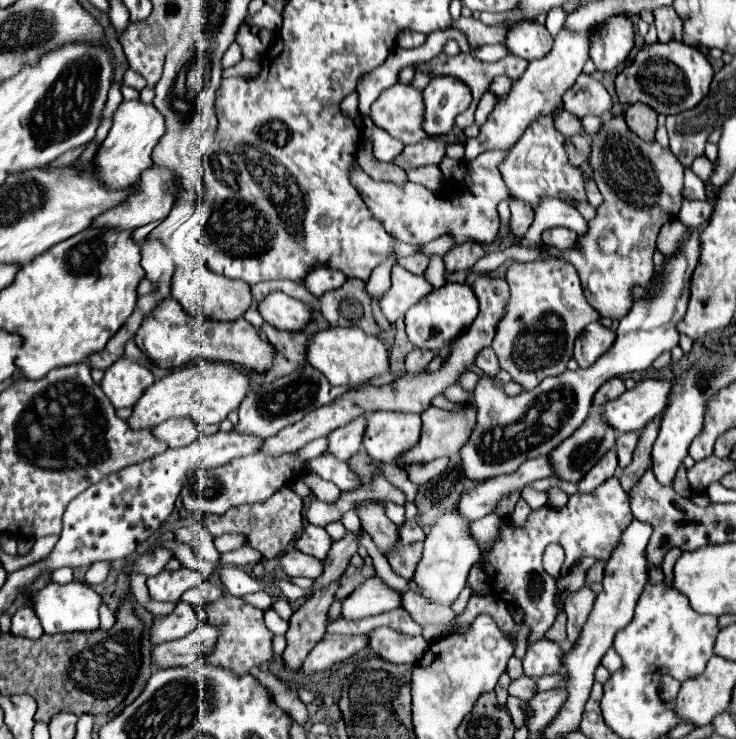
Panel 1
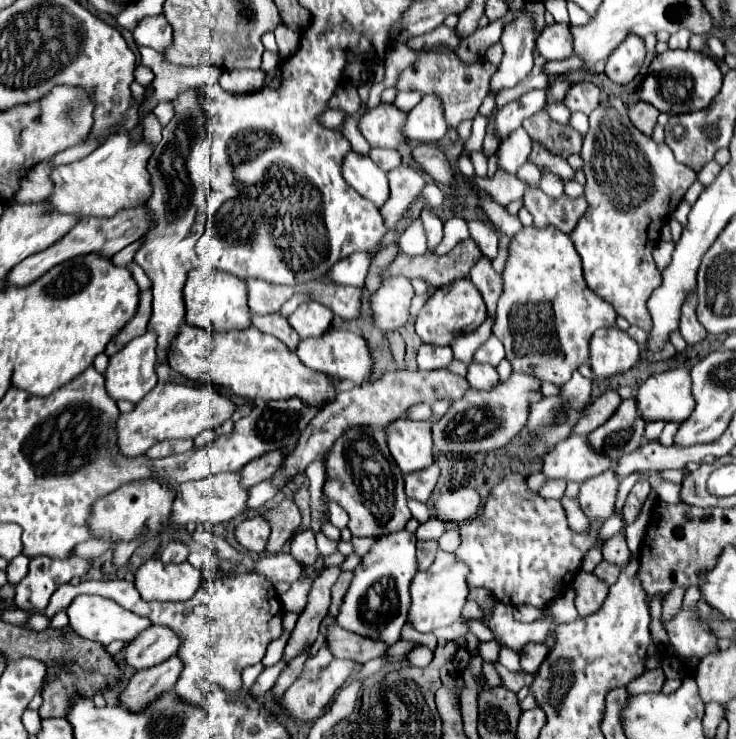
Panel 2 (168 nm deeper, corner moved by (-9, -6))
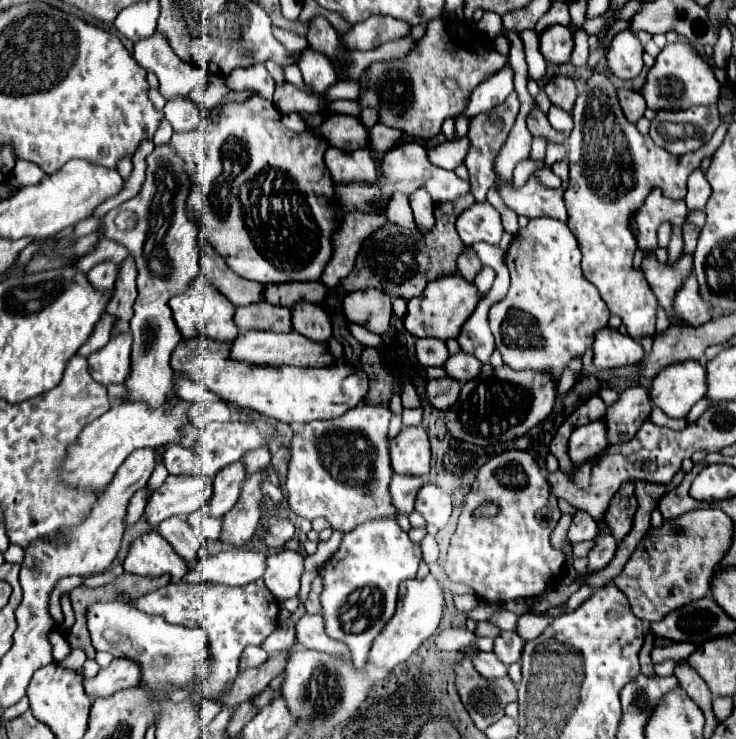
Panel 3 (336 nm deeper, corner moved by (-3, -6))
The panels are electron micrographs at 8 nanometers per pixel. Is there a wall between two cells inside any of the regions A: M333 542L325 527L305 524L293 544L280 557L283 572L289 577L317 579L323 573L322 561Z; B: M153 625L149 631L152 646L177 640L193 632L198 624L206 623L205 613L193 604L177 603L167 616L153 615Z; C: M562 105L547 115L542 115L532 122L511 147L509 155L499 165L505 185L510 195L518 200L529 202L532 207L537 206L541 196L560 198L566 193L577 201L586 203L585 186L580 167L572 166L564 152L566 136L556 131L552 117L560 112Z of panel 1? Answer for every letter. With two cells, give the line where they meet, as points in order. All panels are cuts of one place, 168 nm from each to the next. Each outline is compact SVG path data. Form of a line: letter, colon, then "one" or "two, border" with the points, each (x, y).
A: two, border (292, 545), (300, 551), (322, 560)
B: one
C: one

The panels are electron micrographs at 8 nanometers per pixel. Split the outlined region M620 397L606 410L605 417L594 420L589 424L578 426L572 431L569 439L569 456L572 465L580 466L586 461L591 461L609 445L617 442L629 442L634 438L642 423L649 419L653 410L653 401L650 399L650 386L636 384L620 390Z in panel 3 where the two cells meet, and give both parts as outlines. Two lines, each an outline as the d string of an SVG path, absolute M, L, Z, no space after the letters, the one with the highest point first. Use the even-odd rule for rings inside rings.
M636 384L620 390L620 397L606 410L605 421L609 445L629 442L653 410L650 386Z
M605 417L589 424L578 426L569 439L569 456L572 465L580 466L591 461L609 446Z

